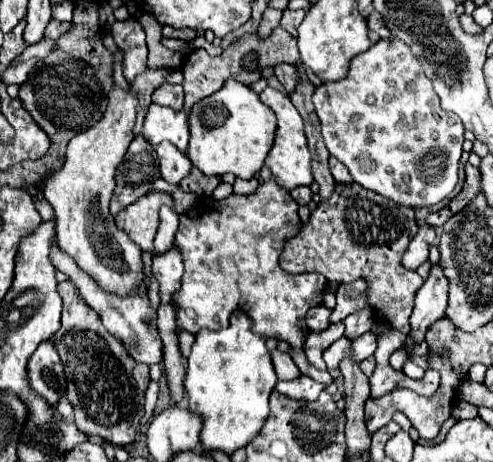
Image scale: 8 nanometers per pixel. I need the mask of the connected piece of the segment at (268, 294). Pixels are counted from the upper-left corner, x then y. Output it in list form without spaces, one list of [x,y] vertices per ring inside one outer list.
[[[269,178],[269,180],[261,182],[253,194],[247,194],[247,196],[231,194],[223,200],[203,198],[191,210],[181,214],[179,230],[177,230],[173,241],[185,262],[181,292],[177,294],[177,320],[183,330],[197,334],[203,328],[211,328],[211,330],[225,328],[231,312],[243,310],[251,318],[251,330],[255,334],[261,334],[263,338],[277,338],[277,340],[287,342],[293,348],[291,358],[297,364],[297,368],[301,370],[301,374],[307,374],[327,386],[333,382],[329,372],[319,370],[313,364],[309,364],[309,360],[303,352],[303,344],[307,340],[305,314],[309,308],[323,304],[327,280],[325,280],[325,276],[315,274],[315,272],[293,276],[293,274],[283,272],[277,264],[285,242],[301,230],[301,220],[299,220],[297,208],[299,206],[291,198],[291,194],[285,188],[281,188],[275,182],[275,178]]]

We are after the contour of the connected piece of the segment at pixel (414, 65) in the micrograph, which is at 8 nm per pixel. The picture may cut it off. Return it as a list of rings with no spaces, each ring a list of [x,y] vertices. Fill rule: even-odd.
[[[391,36],[391,38],[381,38],[377,44],[373,44],[369,50],[365,50],[363,54],[357,54],[351,62],[351,70],[349,70],[349,76],[339,80],[339,82],[325,82],[321,84],[315,94],[313,94],[313,104],[315,104],[315,112],[321,120],[321,136],[323,136],[323,142],[329,150],[331,156],[335,156],[339,162],[343,162],[347,166],[347,170],[351,172],[353,180],[357,184],[361,184],[363,188],[367,190],[373,190],[401,206],[407,206],[407,208],[431,208],[435,204],[439,204],[441,200],[445,200],[457,186],[457,174],[459,174],[459,158],[461,158],[461,144],[463,144],[463,124],[459,120],[457,114],[453,112],[447,112],[441,108],[439,104],[439,96],[435,94],[433,90],[433,82],[423,74],[423,68],[421,68],[421,62],[413,56],[411,48],[399,40],[397,36]]]

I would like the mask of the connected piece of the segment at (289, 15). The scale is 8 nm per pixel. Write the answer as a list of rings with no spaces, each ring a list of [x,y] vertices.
[[[285,10],[285,12],[283,12],[283,18],[281,18],[281,26],[283,26],[289,34],[297,36],[297,26],[303,22],[305,14],[307,14],[307,10]]]

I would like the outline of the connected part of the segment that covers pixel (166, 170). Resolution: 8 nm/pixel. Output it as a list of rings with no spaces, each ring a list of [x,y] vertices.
[[[159,144],[155,150],[159,156],[159,172],[165,182],[179,184],[191,172],[191,160],[179,148],[173,148],[173,144]]]

